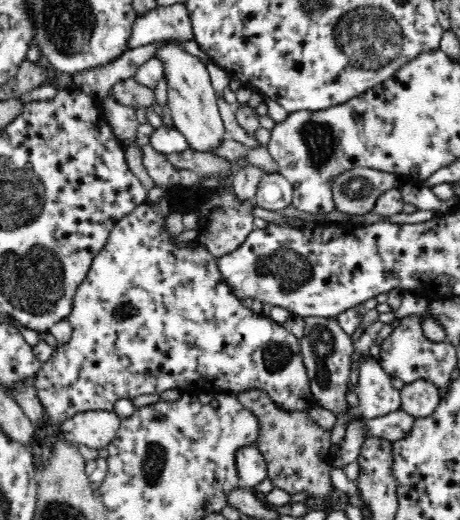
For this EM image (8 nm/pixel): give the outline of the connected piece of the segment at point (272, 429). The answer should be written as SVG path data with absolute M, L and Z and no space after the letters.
M261 389L248 390L239 393L236 397L245 408L248 408L259 419L260 429L256 445L266 460L268 478L273 488L281 488L289 495L304 492L309 495L312 501L316 499L323 499L323 501L331 499L335 487L331 482L330 475L330 470L332 469L331 460L333 456L331 452L329 452L329 448L331 448L331 442L329 441L330 430L323 429L323 427L311 421L307 417L307 411L291 412L277 408L277 405L273 405L273 401L269 399L269 395Z

